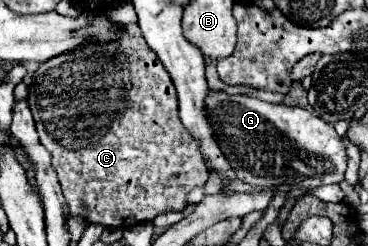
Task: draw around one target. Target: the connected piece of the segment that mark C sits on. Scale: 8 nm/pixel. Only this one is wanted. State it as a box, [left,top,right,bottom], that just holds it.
[27,30,207,228]

